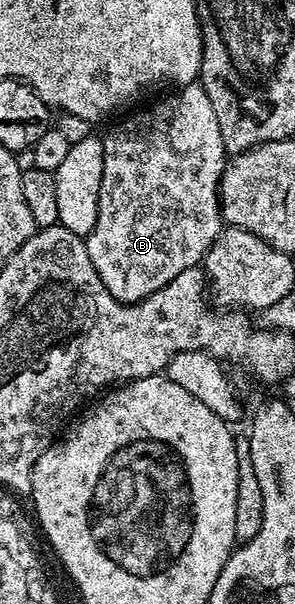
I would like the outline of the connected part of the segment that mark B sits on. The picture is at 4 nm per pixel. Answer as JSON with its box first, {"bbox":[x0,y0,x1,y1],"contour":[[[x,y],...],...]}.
{"bbox":[86,82,226,303],"contour":[[[199,82],[189,83],[187,87],[173,90],[165,99],[160,99],[157,103],[152,103],[149,107],[144,107],[141,111],[133,110],[133,115],[125,114],[121,123],[116,123],[108,132],[103,132],[104,156],[102,157],[102,189],[98,189],[98,217],[94,221],[94,227],[90,234],[86,236],[86,246],[90,253],[90,265],[98,273],[104,288],[119,303],[140,303],[150,293],[162,289],[182,269],[190,269],[197,266],[203,260],[204,254],[210,249],[222,230],[222,220],[220,218],[220,178],[224,172],[226,162],[226,152],[222,133],[218,129],[218,117],[214,117],[214,105],[210,105],[210,97],[206,97],[203,87]]]}

